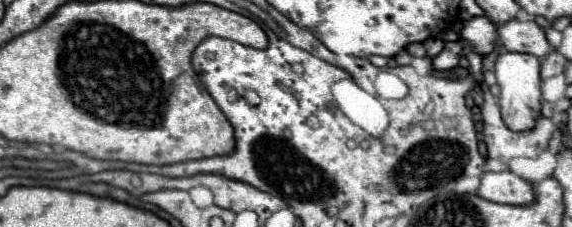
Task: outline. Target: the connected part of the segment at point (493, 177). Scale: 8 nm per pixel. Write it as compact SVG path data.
M511 171L485 173L477 195L503 205L531 205L535 201L535 191L531 183Z

